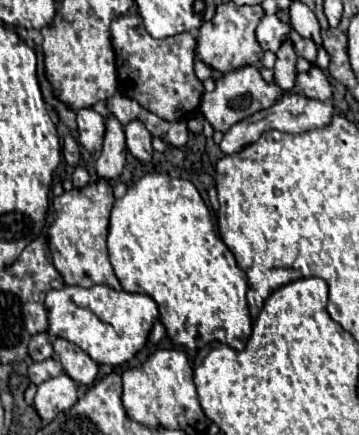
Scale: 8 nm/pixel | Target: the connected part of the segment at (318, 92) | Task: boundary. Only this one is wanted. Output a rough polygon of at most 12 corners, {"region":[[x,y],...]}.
{"region":[[317,66],[297,74],[297,86],[307,98],[331,100],[331,84]]}

